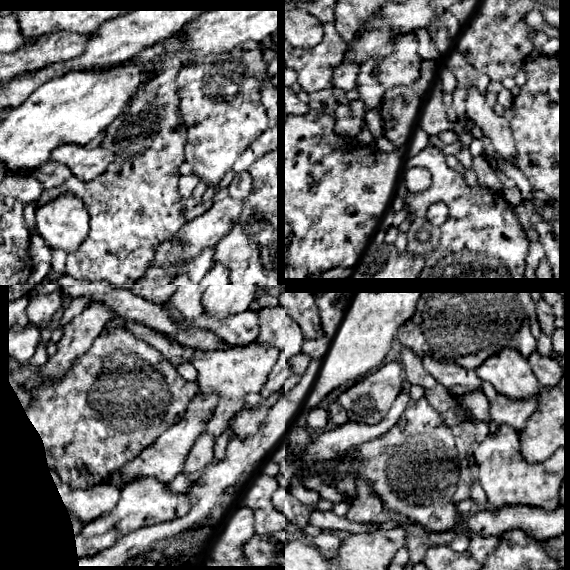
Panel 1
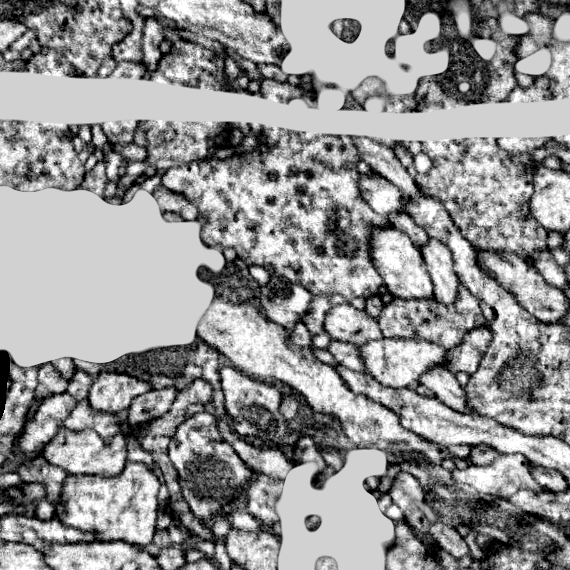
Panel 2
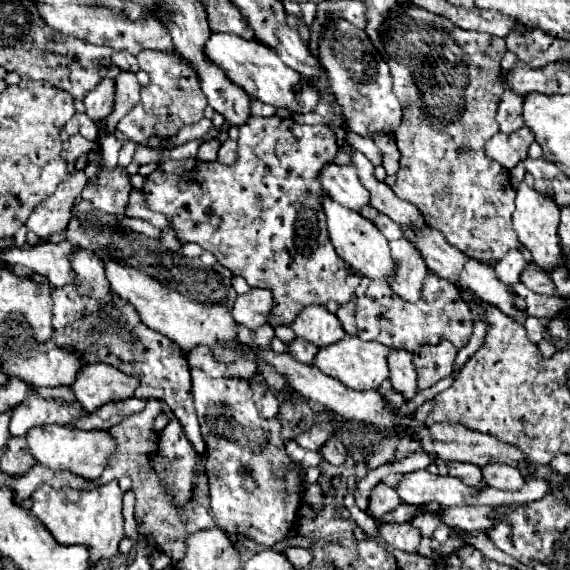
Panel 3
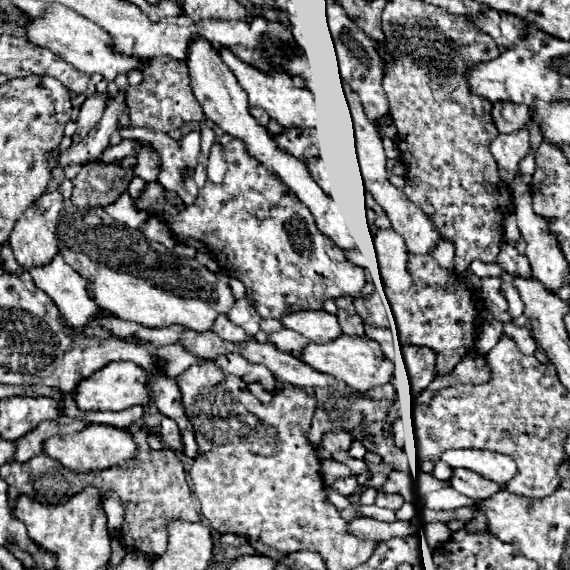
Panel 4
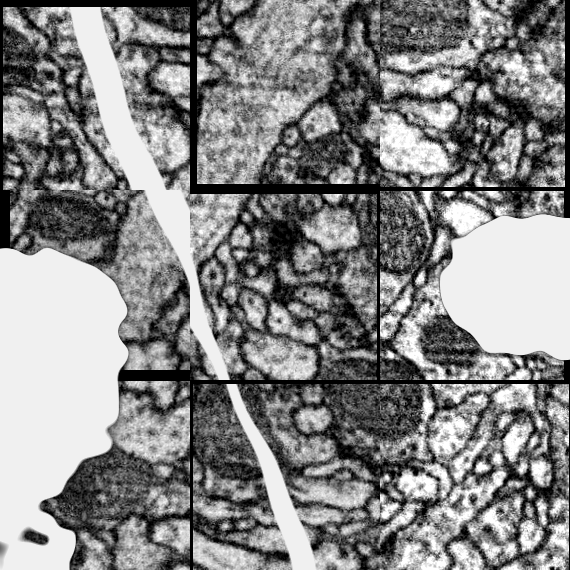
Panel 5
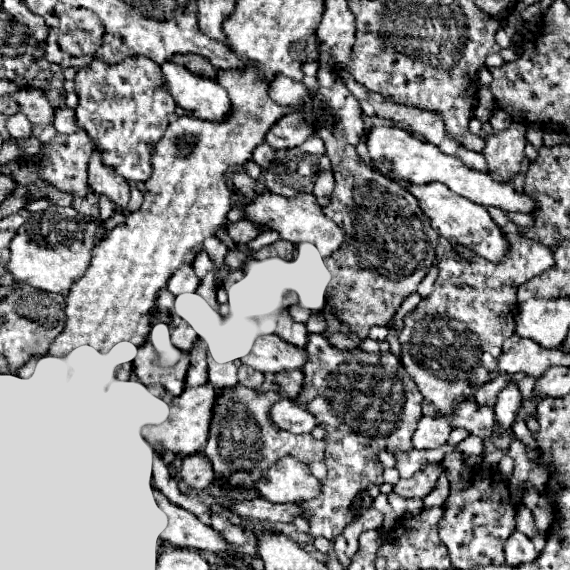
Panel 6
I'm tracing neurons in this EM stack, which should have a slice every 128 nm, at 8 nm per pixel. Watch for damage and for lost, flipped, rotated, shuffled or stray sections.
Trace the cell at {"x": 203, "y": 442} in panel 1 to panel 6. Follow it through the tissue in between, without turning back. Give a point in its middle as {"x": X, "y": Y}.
{"x": 519, "y": 551}

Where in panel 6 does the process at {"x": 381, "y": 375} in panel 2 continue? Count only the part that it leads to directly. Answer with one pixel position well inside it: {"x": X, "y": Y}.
{"x": 259, "y": 349}

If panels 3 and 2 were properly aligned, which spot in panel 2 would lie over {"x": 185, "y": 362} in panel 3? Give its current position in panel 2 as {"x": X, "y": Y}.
{"x": 210, "y": 359}

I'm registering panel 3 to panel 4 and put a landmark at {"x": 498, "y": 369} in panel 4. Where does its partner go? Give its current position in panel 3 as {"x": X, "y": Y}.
{"x": 502, "y": 369}

